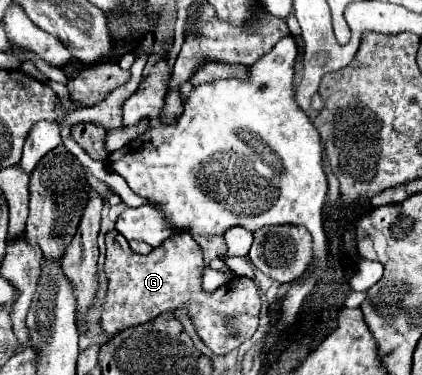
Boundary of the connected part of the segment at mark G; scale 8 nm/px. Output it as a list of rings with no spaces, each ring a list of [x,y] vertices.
[[[110,231],[106,233],[104,271],[108,275],[108,295],[106,305],[102,307],[102,329],[106,333],[118,333],[132,325],[142,325],[160,313],[186,307],[192,325],[206,347],[216,355],[226,355],[248,341],[258,327],[262,301],[256,281],[232,279],[212,293],[204,291],[202,247],[190,237],[190,233],[172,235],[148,255],[138,255],[118,231]]]

